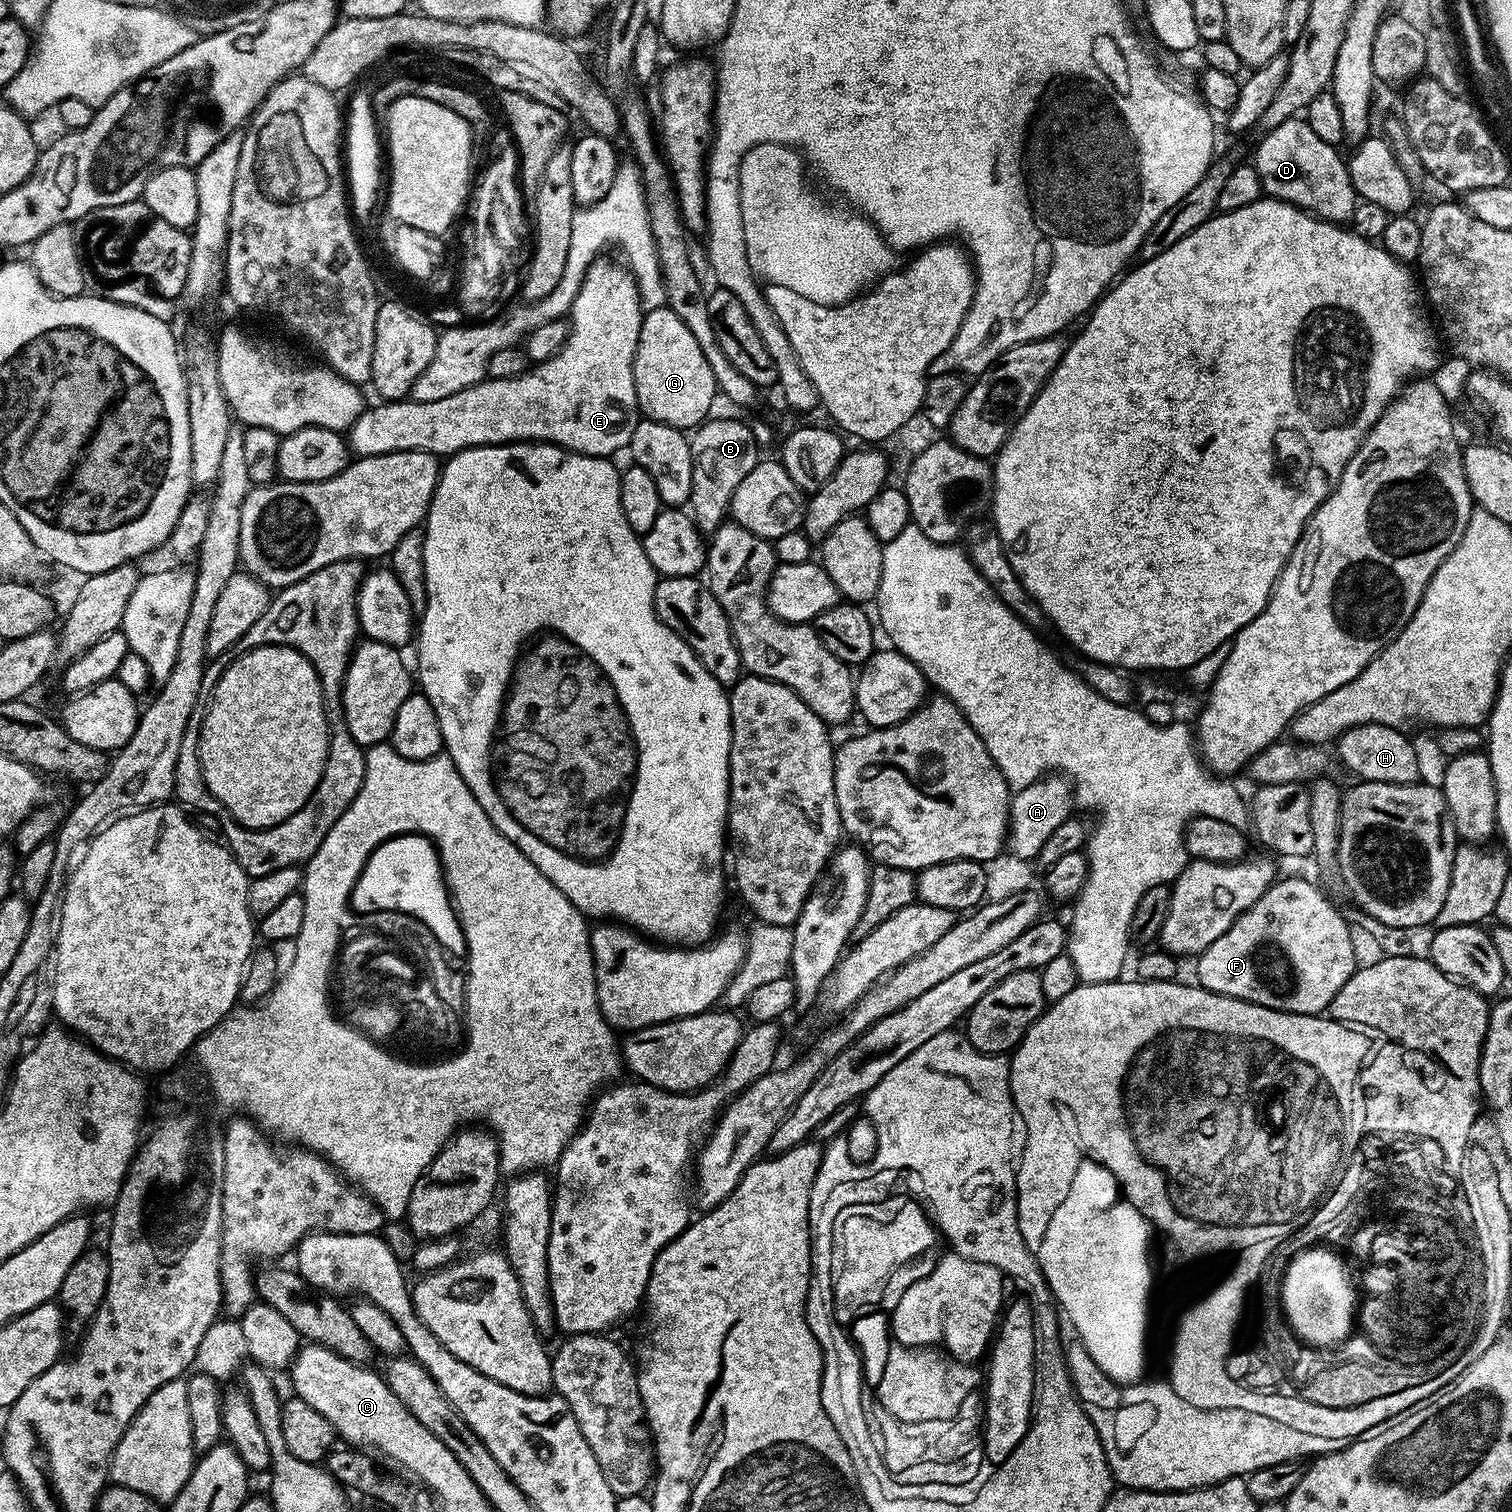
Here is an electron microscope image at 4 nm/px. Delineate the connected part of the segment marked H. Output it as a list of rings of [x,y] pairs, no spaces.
[[[1363,724],[1354,726],[1341,734],[1335,741],[1334,749],[1340,760],[1350,771],[1364,782],[1382,782],[1383,784],[1415,784],[1421,779],[1420,756],[1416,748],[1404,737],[1399,728],[1381,724]]]

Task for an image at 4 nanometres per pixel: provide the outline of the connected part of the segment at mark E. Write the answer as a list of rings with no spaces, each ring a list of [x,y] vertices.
[[[597,258],[586,270],[581,289],[574,298],[570,311],[570,327],[568,339],[564,345],[552,357],[540,363],[533,363],[522,374],[514,378],[498,378],[497,380],[485,378],[480,383],[470,386],[466,390],[458,390],[458,394],[450,394],[450,398],[438,398],[438,402],[418,402],[411,398],[394,400],[391,402],[376,402],[376,405],[365,407],[363,414],[347,429],[346,439],[348,447],[357,457],[377,456],[378,454],[390,454],[402,450],[418,450],[419,452],[431,452],[437,458],[447,458],[461,452],[463,448],[484,448],[487,444],[514,444],[517,442],[547,442],[557,444],[559,448],[568,448],[572,452],[581,452],[587,456],[615,457],[615,452],[620,452],[629,447],[634,438],[634,430],[642,418],[640,403],[634,390],[634,358],[636,347],[640,337],[640,323],[644,321],[644,312],[640,303],[640,291],[636,280],[623,263],[608,260],[609,258]]]

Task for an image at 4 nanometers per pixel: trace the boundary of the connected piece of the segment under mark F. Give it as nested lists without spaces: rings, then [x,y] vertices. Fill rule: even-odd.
[[[1296,876],[1289,880],[1277,879],[1250,910],[1232,923],[1222,938],[1210,942],[1208,949],[1195,957],[1199,987],[1279,1012],[1303,1016],[1327,1013],[1330,1002],[1334,1002],[1334,994],[1346,986],[1357,969],[1350,932],[1349,921],[1344,921],[1343,914],[1310,881],[1299,880]]]

